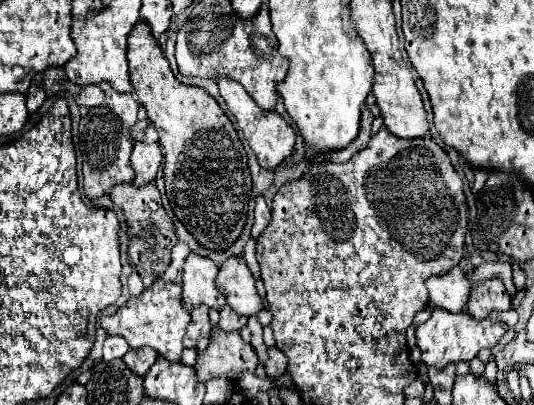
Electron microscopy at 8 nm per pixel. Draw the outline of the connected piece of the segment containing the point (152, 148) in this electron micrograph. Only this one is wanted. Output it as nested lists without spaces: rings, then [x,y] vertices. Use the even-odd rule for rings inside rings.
[[[136,141],[132,149],[132,157],[130,157],[130,165],[136,171],[134,185],[142,187],[142,185],[152,183],[158,175],[160,163],[162,163],[162,151],[158,143],[146,145],[142,141]]]

